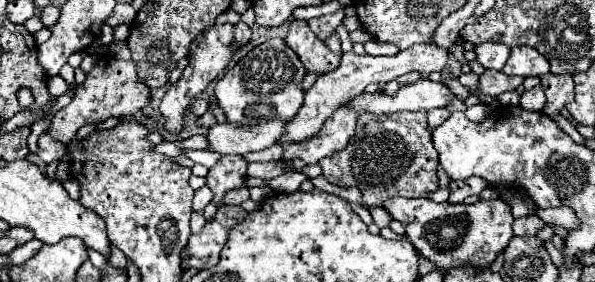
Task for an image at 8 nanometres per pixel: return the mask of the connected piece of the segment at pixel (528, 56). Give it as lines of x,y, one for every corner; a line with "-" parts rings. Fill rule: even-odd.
529,46
511,48
511,56
501,70
507,76
541,76
549,72
549,62
543,54

